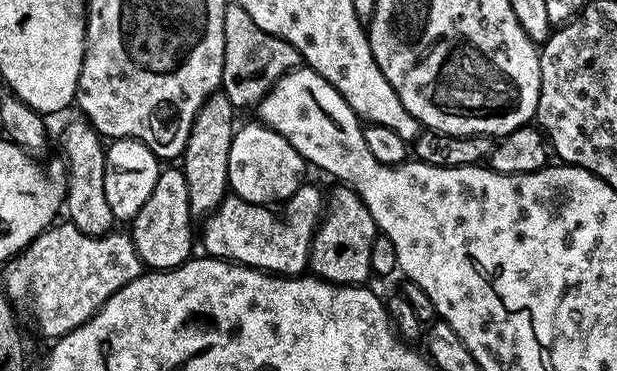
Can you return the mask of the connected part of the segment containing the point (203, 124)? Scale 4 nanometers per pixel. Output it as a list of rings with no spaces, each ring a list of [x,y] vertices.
[[[217,90],[213,92],[212,97],[204,103],[202,110],[194,118],[194,126],[190,126],[190,138],[184,147],[182,167],[186,178],[186,194],[190,194],[190,210],[193,217],[207,218],[211,216],[212,211],[223,202],[225,196],[229,195],[230,146],[233,138],[236,137],[238,127],[236,116],[238,116],[238,110],[232,105],[230,98],[226,98],[223,90]]]

